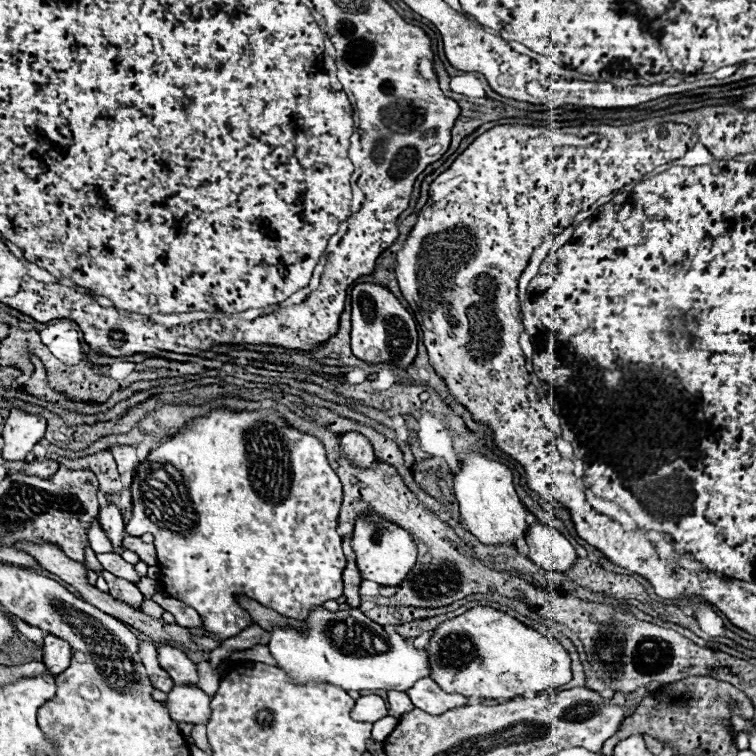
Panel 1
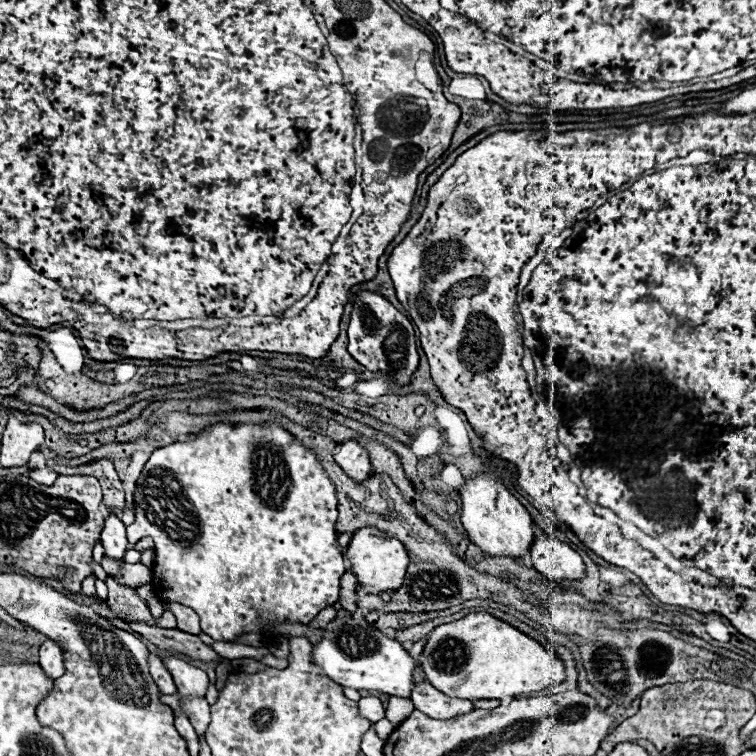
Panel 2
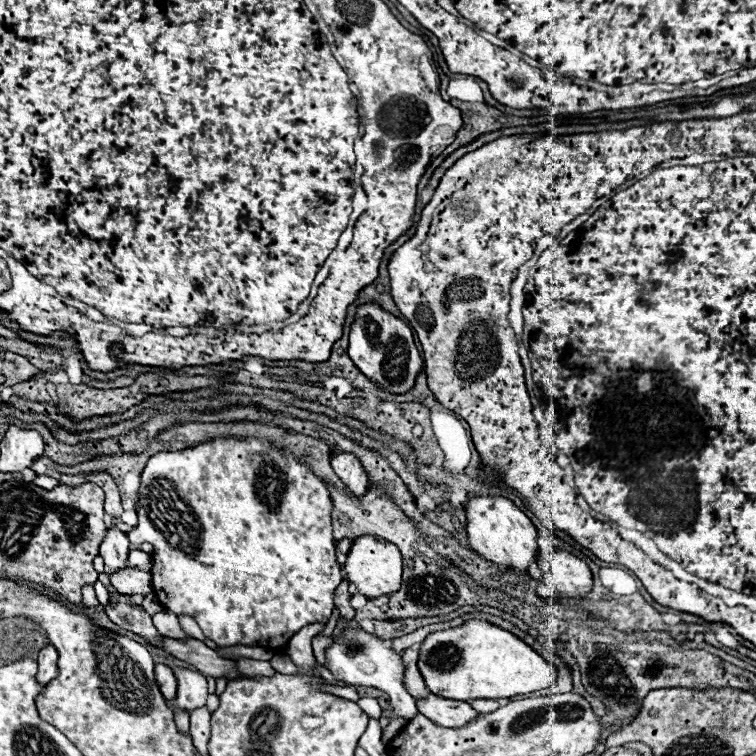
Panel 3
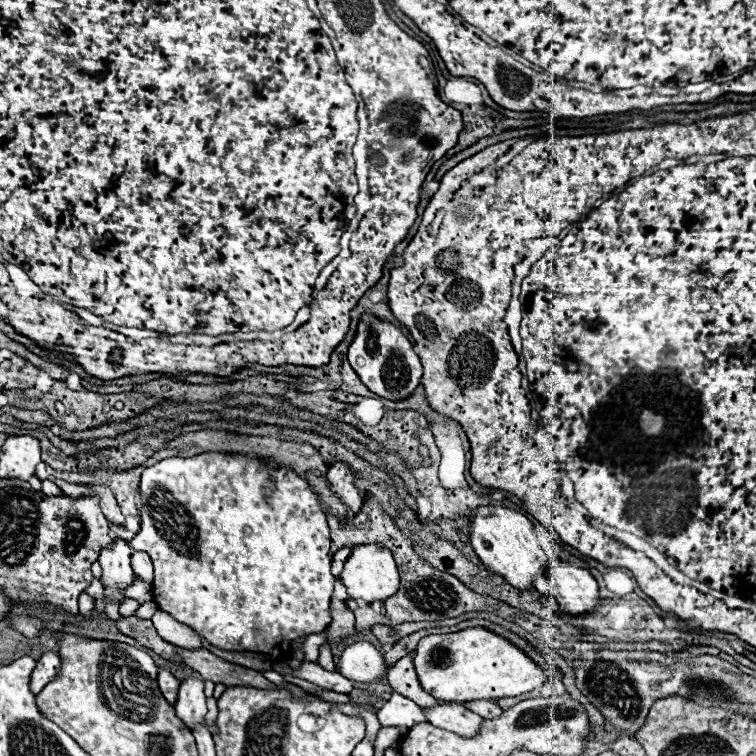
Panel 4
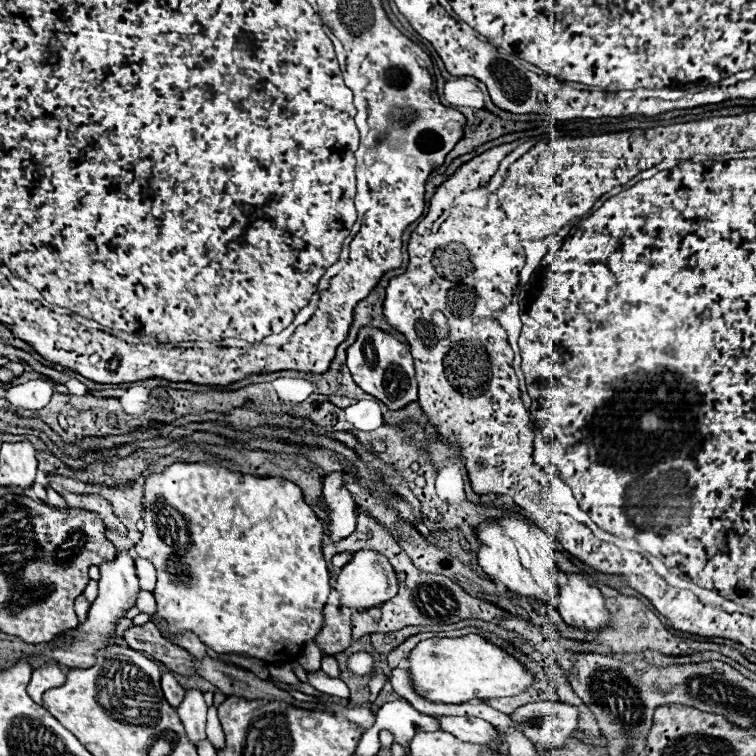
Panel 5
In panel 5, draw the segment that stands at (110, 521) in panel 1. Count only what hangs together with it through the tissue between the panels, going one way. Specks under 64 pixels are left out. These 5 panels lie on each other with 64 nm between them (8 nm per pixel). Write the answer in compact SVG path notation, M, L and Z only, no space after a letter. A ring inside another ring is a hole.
M118 552L112 560L104 560L104 564L100 564L100 592L98 598L92 602L92 608L88 612L86 622L82 622L76 632L64 636L64 644L58 648L52 648L50 652L44 652L40 656L28 656L26 660L30 662L32 668L38 668L40 664L44 664L46 660L56 660L60 666L66 668L88 668L94 664L94 654L96 648L104 648L114 644L110 640L118 618L124 618L124 610L128 610L130 606L136 604L136 594L138 594L138 576L134 570L134 562L130 558L128 552Z

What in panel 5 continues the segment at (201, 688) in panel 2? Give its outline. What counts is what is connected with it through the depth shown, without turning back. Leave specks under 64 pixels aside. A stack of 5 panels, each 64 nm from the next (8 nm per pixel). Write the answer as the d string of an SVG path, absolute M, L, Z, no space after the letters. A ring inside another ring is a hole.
M190 688L184 692L182 704L176 708L188 738L198 744L202 738L206 738L206 702L204 694L198 688Z

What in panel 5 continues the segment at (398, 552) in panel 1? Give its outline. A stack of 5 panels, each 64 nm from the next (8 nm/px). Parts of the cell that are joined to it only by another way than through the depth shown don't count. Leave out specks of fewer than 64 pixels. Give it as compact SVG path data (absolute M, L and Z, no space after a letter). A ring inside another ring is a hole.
M358 550L352 554L352 560L342 568L340 576L336 578L336 590L342 592L340 606L366 610L372 606L382 606L384 602L392 600L392 596L396 596L398 592L398 578L384 554L376 550Z

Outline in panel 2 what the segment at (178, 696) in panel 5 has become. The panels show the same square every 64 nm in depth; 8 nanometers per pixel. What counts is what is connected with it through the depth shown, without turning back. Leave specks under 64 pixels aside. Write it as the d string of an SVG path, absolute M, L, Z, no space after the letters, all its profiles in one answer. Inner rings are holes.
M148 652L148 664L150 664L148 666L150 674L152 674L156 686L160 688L160 692L162 694L176 694L176 686L172 682L172 676L168 674L168 670L162 664L162 660L154 652Z

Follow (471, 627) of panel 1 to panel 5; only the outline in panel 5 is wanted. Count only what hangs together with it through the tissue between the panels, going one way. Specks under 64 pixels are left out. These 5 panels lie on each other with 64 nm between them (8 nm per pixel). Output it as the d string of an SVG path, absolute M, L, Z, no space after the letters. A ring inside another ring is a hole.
M478 634L422 640L408 656L408 662L416 692L430 702L462 704L468 700L518 696L534 684L534 674L518 658Z

